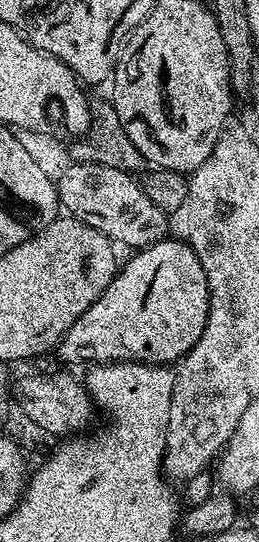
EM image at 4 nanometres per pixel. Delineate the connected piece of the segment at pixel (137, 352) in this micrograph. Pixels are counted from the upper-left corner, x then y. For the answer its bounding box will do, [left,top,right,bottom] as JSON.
[57,237,211,365]

